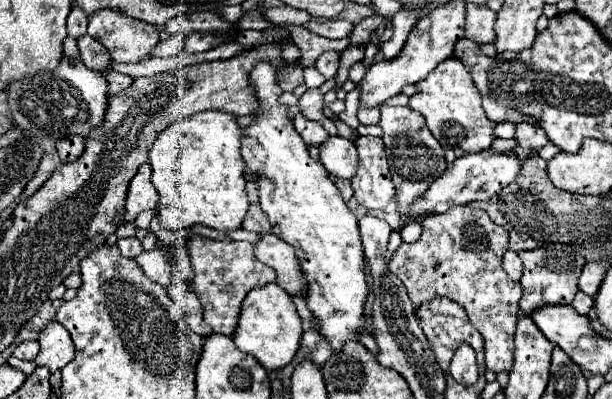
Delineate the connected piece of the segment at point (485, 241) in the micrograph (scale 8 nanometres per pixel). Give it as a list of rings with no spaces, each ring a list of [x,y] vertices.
[[[456,206],[454,210],[448,210],[448,216],[426,216],[422,220],[422,238],[414,244],[400,246],[390,260],[390,272],[404,282],[414,306],[420,306],[422,302],[432,300],[436,296],[444,296],[456,300],[456,304],[464,308],[468,320],[484,338],[486,368],[494,372],[512,370],[514,332],[520,312],[518,302],[522,298],[522,286],[504,274],[502,256],[506,250],[508,250],[508,232],[502,226],[494,224],[484,210],[476,210],[470,206]]]

